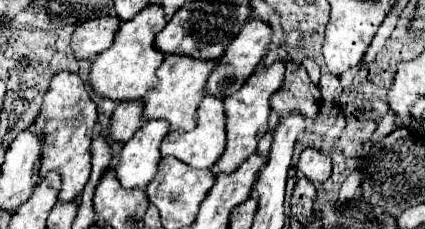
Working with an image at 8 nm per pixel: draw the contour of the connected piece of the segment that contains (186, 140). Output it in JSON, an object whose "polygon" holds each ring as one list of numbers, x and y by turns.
{"polygon":[[205,97,197,107,197,127,183,135,167,135,161,141,161,157,175,157,183,163,189,163,195,169,209,169,225,149,225,113,223,113,223,101]]}

